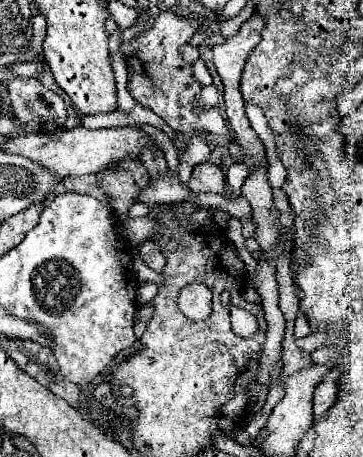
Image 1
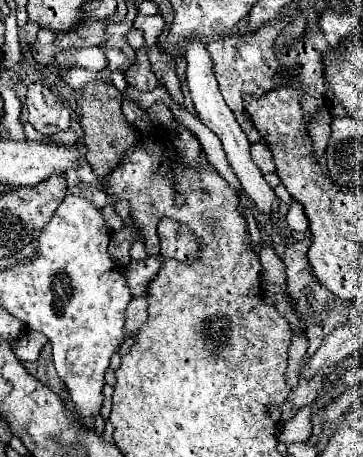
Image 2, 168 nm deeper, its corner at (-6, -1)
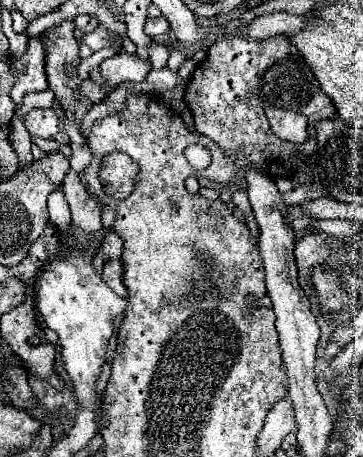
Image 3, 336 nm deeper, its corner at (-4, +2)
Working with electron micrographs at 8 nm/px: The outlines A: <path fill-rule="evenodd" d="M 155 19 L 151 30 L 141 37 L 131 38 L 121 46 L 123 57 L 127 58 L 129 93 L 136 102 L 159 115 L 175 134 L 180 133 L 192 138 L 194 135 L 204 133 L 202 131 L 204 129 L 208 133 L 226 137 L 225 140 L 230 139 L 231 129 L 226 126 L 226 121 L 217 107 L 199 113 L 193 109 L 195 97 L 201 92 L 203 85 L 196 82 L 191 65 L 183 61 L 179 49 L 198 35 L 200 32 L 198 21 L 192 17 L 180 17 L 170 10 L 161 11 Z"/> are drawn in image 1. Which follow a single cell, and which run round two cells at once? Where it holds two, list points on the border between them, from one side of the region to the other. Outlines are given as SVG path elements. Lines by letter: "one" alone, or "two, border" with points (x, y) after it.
A: one

